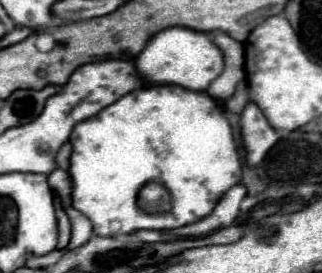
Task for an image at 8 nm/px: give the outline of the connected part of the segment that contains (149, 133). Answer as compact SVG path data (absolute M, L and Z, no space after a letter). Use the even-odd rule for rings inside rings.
M147 86L137 88L109 108L101 110L93 120L85 120L73 128L73 154L69 174L73 178L73 208L89 216L95 234L111 236L111 222L119 222L119 232L131 230L171 230L201 220L213 210L213 200L241 180L239 154L233 142L231 126L223 108L205 92L185 90L181 86ZM157 182L171 194L171 210L149 214L139 208L137 198L143 184Z

